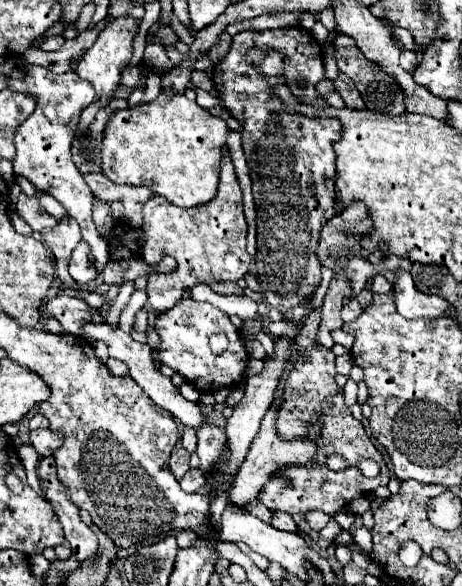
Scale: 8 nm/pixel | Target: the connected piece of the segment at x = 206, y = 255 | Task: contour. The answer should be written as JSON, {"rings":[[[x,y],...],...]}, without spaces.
{"rings":[[[223,146],[219,186],[213,200],[193,208],[177,208],[163,196],[153,194],[143,206],[141,228],[147,234],[147,244],[155,244],[157,250],[165,250],[165,254],[173,256],[179,262],[179,268],[173,274],[149,274],[147,284],[149,306],[157,314],[175,306],[183,290],[187,286],[193,286],[195,282],[203,284],[211,284],[215,280],[237,282],[239,278],[243,278],[243,274],[249,270],[251,256],[245,250],[247,222],[243,214],[243,194],[239,188],[229,148]]]}

